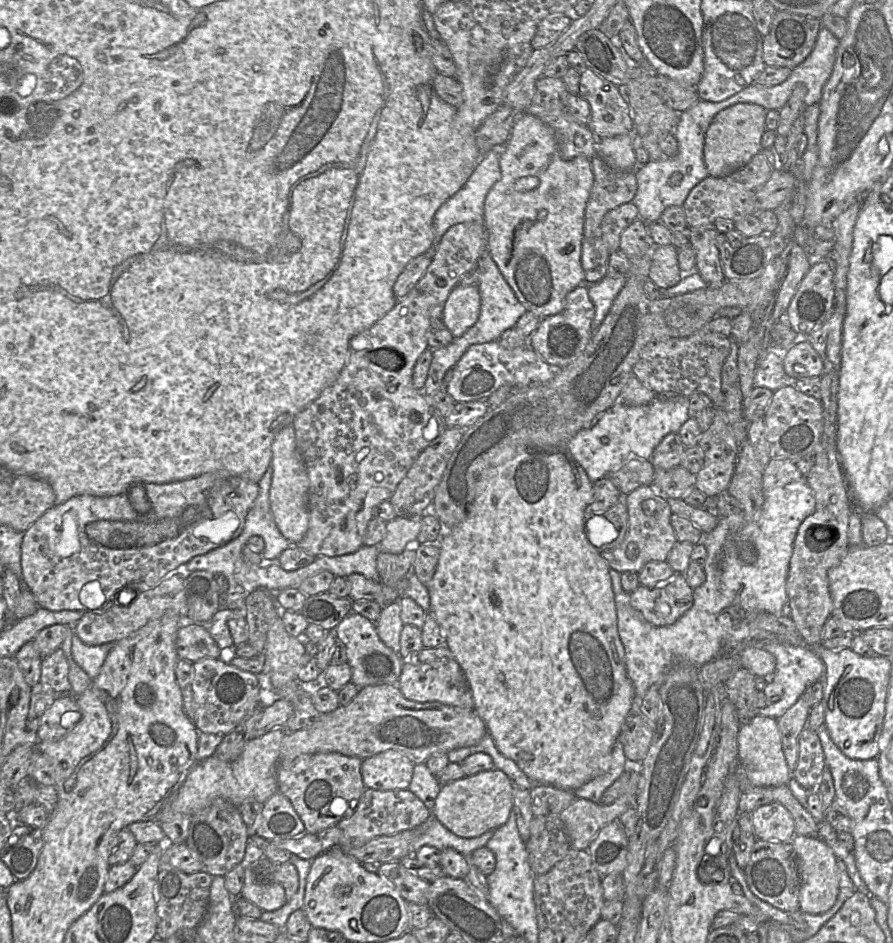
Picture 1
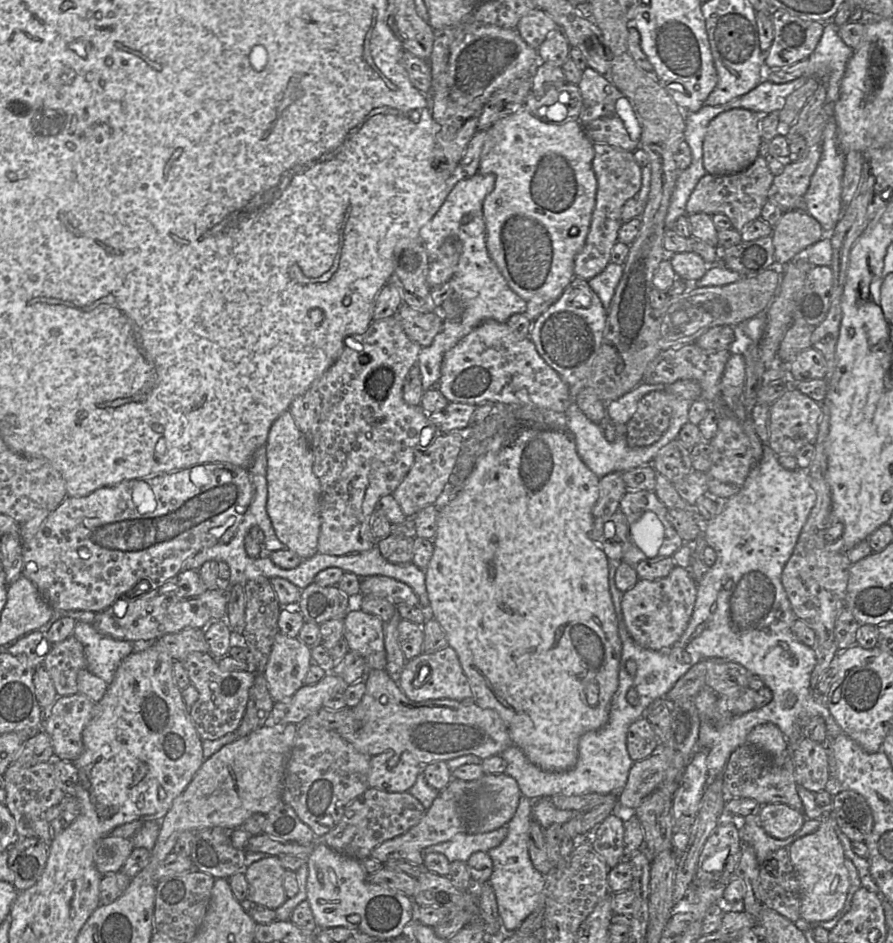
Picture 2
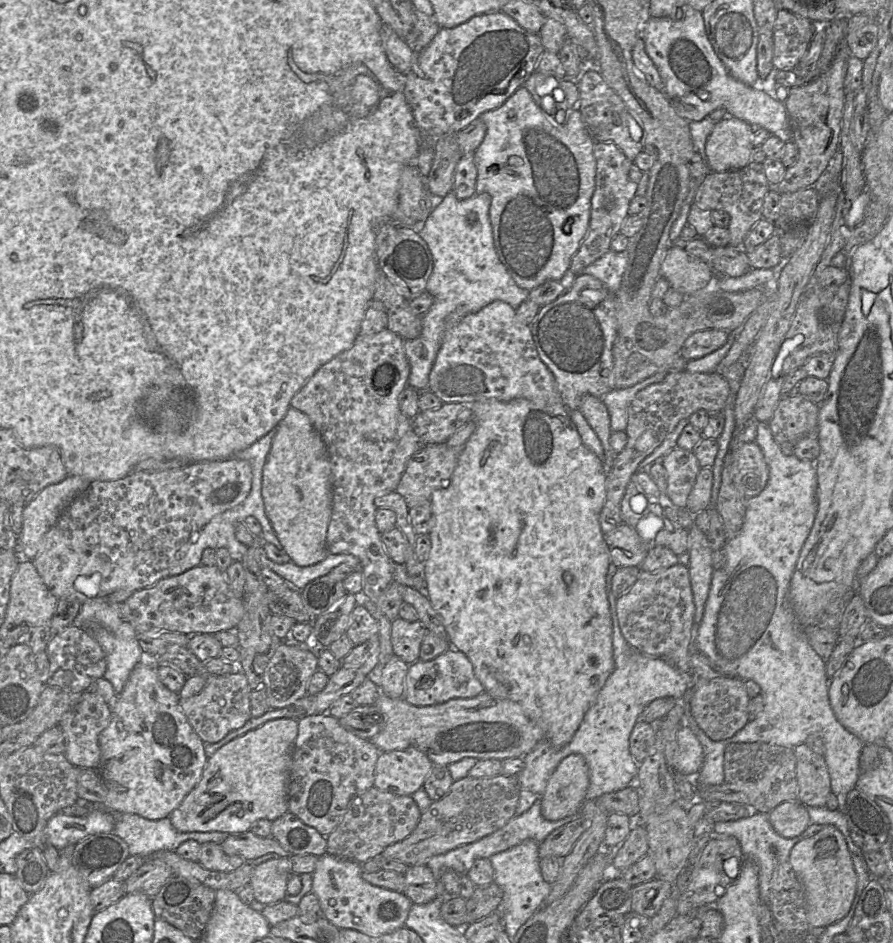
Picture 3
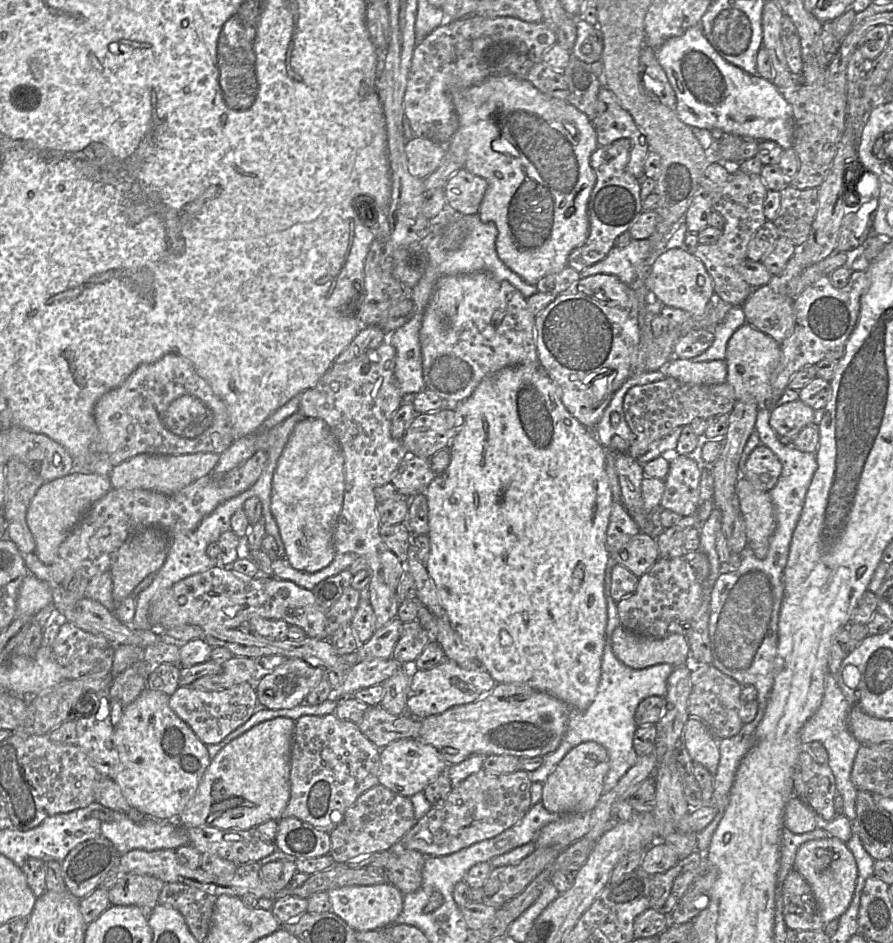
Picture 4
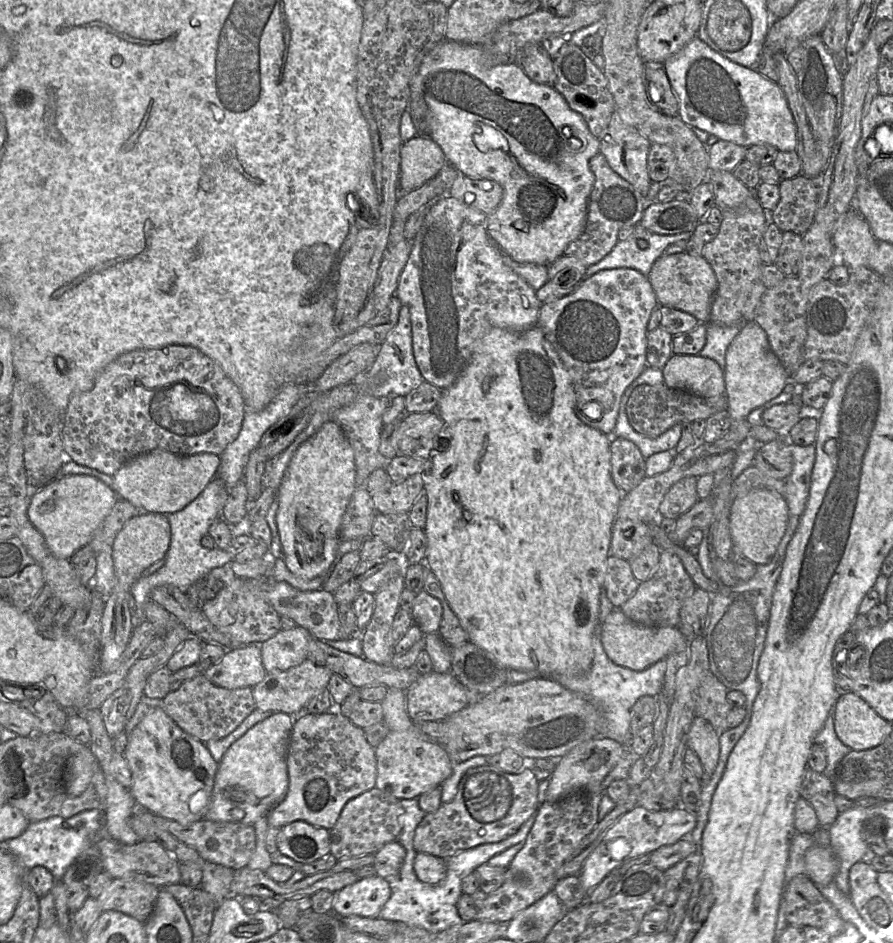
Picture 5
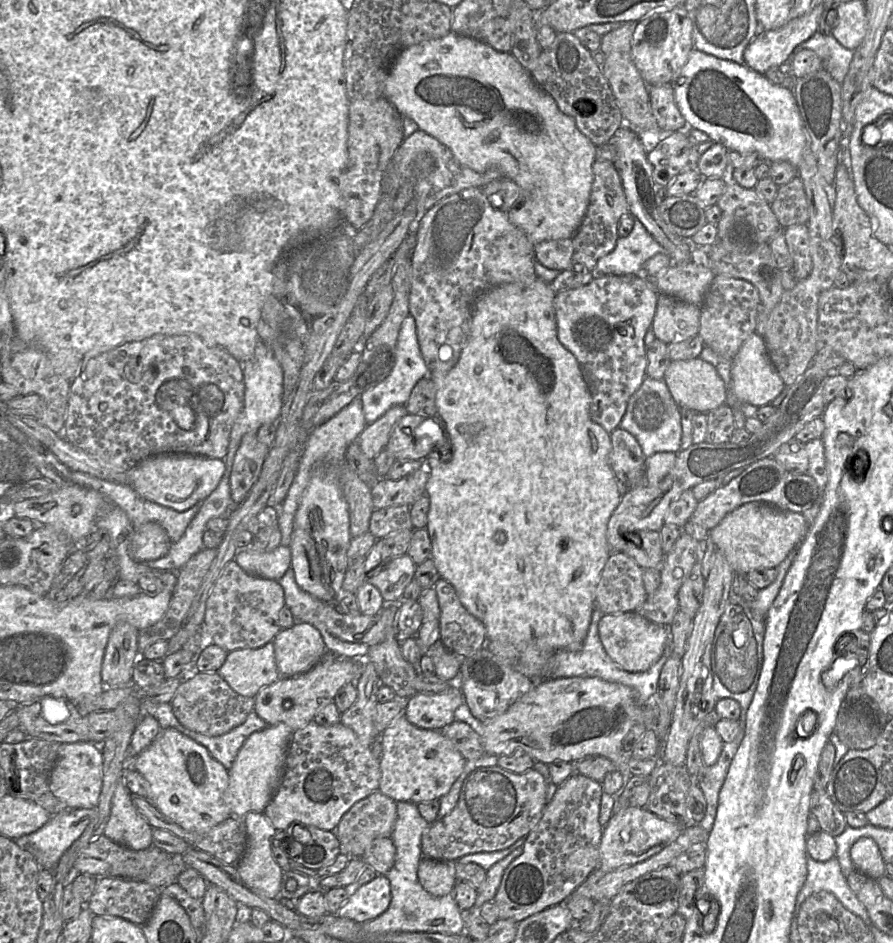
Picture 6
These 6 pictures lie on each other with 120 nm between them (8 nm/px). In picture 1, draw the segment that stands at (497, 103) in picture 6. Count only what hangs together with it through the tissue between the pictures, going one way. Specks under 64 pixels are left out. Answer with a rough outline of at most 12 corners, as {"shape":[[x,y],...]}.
{"shape":[[518,114],[486,248],[543,319],[585,284],[591,159]]}

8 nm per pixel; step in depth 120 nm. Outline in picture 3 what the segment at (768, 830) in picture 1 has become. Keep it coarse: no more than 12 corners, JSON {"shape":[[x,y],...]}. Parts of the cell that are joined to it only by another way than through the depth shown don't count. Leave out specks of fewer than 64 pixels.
{"shape":[[783,801],[767,818],[780,836],[792,838],[809,824],[807,808]]}

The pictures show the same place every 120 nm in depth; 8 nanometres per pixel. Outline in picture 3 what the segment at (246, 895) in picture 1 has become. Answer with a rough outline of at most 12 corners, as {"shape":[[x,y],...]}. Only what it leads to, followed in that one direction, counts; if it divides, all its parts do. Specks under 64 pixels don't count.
{"shape":[[290,857],[255,866],[250,879],[255,900],[285,900]]}

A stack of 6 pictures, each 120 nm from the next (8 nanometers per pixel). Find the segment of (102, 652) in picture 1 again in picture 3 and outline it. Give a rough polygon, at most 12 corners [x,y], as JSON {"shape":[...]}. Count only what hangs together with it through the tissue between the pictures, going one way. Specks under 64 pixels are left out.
{"shape":[[121,602],[81,603],[73,626],[101,646],[117,695],[143,654]]}

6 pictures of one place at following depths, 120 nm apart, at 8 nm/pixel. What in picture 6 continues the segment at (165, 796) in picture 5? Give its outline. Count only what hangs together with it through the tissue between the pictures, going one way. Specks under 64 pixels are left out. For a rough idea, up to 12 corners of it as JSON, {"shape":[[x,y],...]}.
{"shape":[[161,728],[133,759],[146,799],[185,830],[233,816],[228,770]]}

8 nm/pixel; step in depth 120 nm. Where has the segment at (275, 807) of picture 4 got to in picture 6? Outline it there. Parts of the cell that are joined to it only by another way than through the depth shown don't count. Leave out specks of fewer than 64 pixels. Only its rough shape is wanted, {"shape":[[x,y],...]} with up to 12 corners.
{"shape":[[293,732],[246,739],[223,800],[234,817],[264,813],[281,785]]}

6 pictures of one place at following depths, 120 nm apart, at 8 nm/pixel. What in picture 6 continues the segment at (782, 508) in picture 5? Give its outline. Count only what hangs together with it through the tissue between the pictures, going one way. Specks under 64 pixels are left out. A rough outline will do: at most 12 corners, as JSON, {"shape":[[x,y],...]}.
{"shape":[[748,502],[709,537],[736,574],[777,568],[802,513]]}

